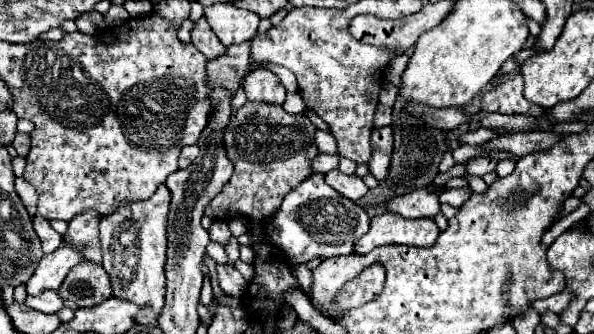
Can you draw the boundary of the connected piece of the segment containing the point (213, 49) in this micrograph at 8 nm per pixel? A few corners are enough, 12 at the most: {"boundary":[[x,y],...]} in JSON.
{"boundary":[[205,16],[193,22],[191,44],[207,60],[221,56],[219,42]]}

